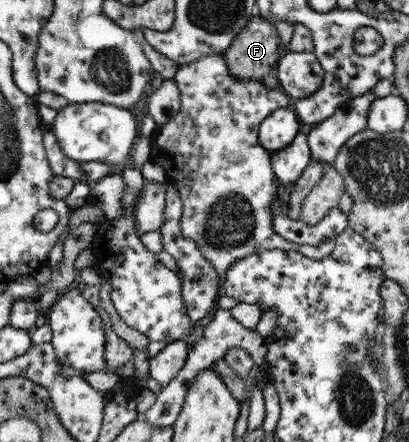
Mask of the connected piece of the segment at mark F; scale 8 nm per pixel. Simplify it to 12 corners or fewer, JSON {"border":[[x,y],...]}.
{"border":[[251,16],[224,52],[229,74],[263,81],[281,57],[273,22]]}

